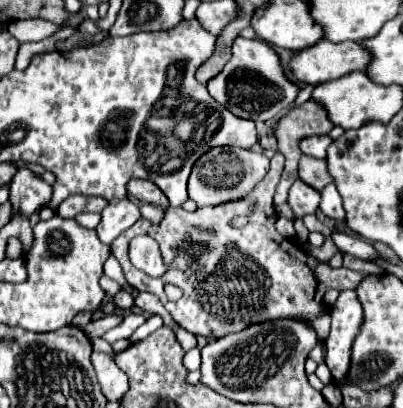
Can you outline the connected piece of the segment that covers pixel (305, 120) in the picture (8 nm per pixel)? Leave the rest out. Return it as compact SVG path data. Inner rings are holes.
M306 101L302 103L300 107L292 107L284 117L280 117L272 129L272 135L278 139L278 151L285 157L284 169L280 177L276 189L276 195L274 195L274 203L276 205L282 205L284 201L288 199L288 189L292 187L292 183L298 179L298 164L302 156L302 151L298 147L298 143L304 139L304 137L310 137L310 135L324 135L324 133L330 133L334 127L334 123L328 119L328 113L324 111L324 107L320 107L318 103L312 103L312 101Z

